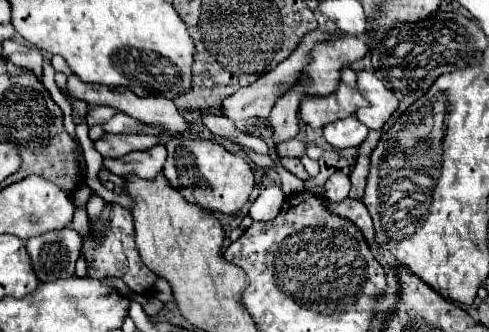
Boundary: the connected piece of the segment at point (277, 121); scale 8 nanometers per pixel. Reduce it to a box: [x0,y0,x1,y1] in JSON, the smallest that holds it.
[268,86,304,144]

